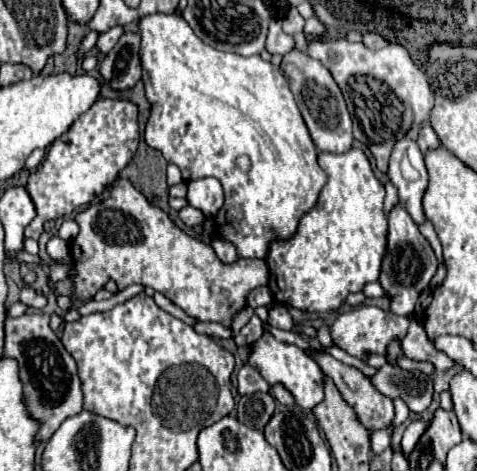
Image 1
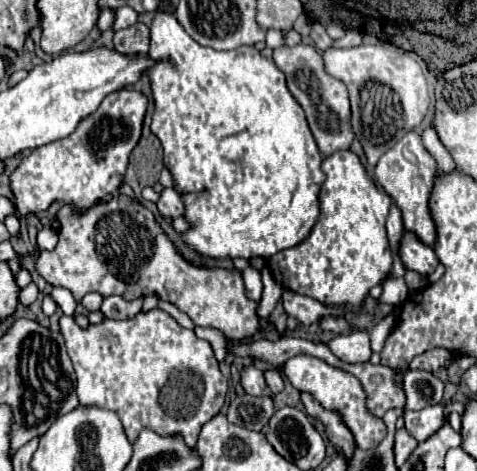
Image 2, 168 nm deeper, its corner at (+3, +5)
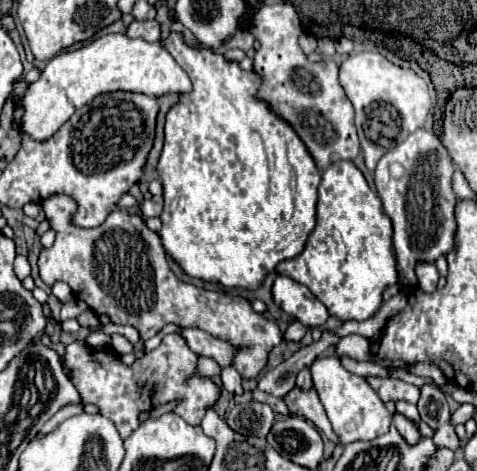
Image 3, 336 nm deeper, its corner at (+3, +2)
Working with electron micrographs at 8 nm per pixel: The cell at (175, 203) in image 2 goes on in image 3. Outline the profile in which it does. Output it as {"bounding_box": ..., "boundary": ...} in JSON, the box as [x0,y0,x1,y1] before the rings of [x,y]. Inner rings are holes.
{"bounding_box":[141,194,163,218],"boundary":[[[159,194],[159,196],[153,196],[151,200],[145,200],[143,206],[141,206],[141,212],[147,214],[149,218],[151,218],[151,216],[159,216],[159,214],[163,212],[163,196]]]}

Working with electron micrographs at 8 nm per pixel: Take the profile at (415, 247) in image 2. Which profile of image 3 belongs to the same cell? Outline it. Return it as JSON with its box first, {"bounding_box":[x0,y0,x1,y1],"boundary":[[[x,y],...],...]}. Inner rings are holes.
{"bounding_box":[415,262,439,292],"boundary":[[[417,262],[417,266],[415,266],[415,272],[417,272],[419,286],[421,286],[425,292],[433,292],[433,290],[437,288],[439,274],[437,274],[437,268],[435,268],[435,264],[429,264],[429,262]]]}

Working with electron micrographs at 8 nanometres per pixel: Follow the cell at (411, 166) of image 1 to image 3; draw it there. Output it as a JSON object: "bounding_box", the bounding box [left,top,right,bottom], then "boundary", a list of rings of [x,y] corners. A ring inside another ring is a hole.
{"bounding_box":[375,128,457,288],"boundary":[[[423,128],[415,130],[409,134],[401,144],[397,144],[393,150],[389,150],[377,164],[375,168],[375,186],[377,194],[383,200],[383,210],[393,222],[393,248],[397,256],[397,266],[401,268],[405,276],[405,286],[413,288],[417,286],[417,276],[415,276],[415,264],[419,260],[423,262],[435,262],[439,256],[445,256],[453,248],[453,234],[455,234],[455,204],[457,196],[451,190],[451,174],[453,174],[453,162],[443,148],[441,140]],[[399,164],[403,166],[403,174],[391,174],[391,166]]]}

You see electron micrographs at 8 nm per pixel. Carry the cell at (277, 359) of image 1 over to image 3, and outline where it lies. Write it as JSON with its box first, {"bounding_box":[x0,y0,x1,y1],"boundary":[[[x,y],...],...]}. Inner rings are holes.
{"bounding_box":[309,356,391,444],"boundary":[[[337,356],[317,358],[309,366],[309,370],[311,370],[311,378],[313,378],[313,388],[317,390],[319,400],[325,406],[325,412],[327,412],[341,444],[351,444],[357,440],[373,440],[389,430],[391,416],[389,416],[385,404],[381,402],[381,398],[375,394],[375,390],[367,384],[365,378],[347,372]]]}

